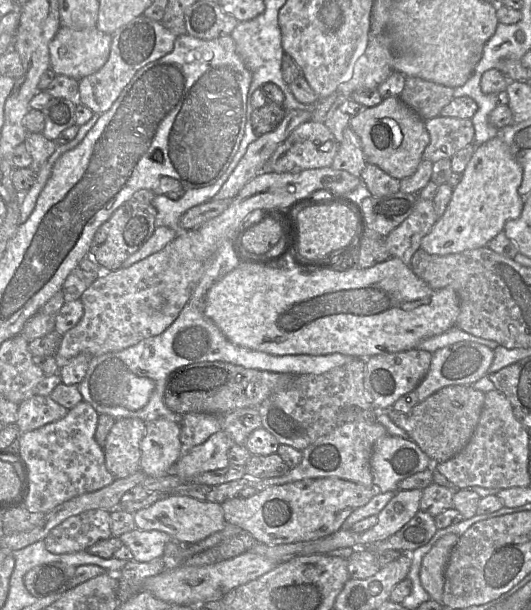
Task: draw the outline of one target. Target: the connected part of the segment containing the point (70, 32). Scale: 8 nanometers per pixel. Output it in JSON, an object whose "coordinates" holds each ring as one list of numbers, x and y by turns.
{"coordinates":[[60,26,49,43,50,68,57,75,65,75,79,81,104,66,109,58,111,41,112,36,100,31,97,27,71,29]]}

